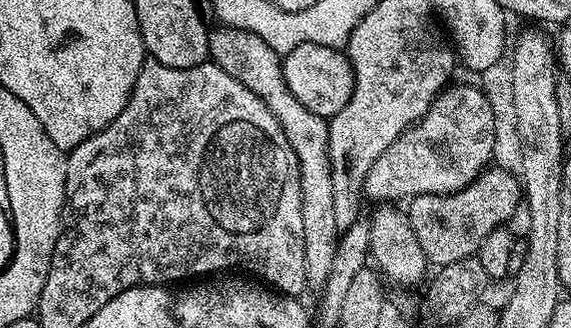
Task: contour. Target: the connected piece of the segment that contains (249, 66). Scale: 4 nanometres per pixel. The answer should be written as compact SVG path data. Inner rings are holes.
M217 28L217 31L208 35L209 58L223 70L227 76L233 76L243 88L247 88L263 102L265 107L275 116L275 120L283 128L285 139L290 148L295 152L299 164L299 188L301 189L301 211L303 212L303 236L305 247L305 280L310 287L320 288L324 286L327 276L331 276L331 260L335 260L335 248L337 247L338 231L335 228L335 216L333 204L335 194L331 192L331 160L329 159L329 123L319 117L315 112L303 108L295 96L291 96L291 90L287 88L287 82L281 72L282 55L273 50L259 36L255 36L246 30L234 30L232 28Z

